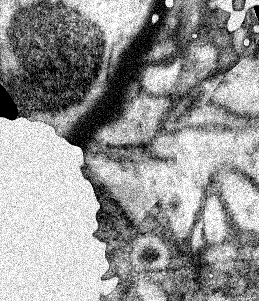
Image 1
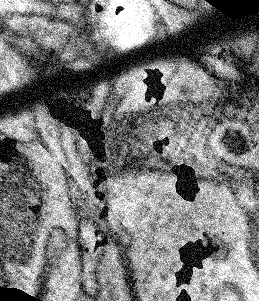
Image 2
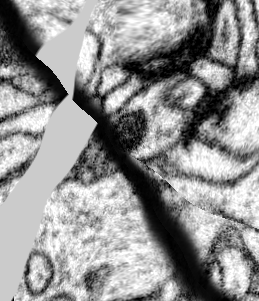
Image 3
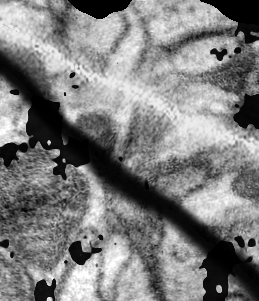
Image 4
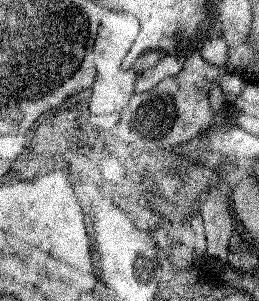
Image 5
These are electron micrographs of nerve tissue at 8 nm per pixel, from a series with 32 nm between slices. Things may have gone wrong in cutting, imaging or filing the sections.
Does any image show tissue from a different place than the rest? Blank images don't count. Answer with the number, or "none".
none

